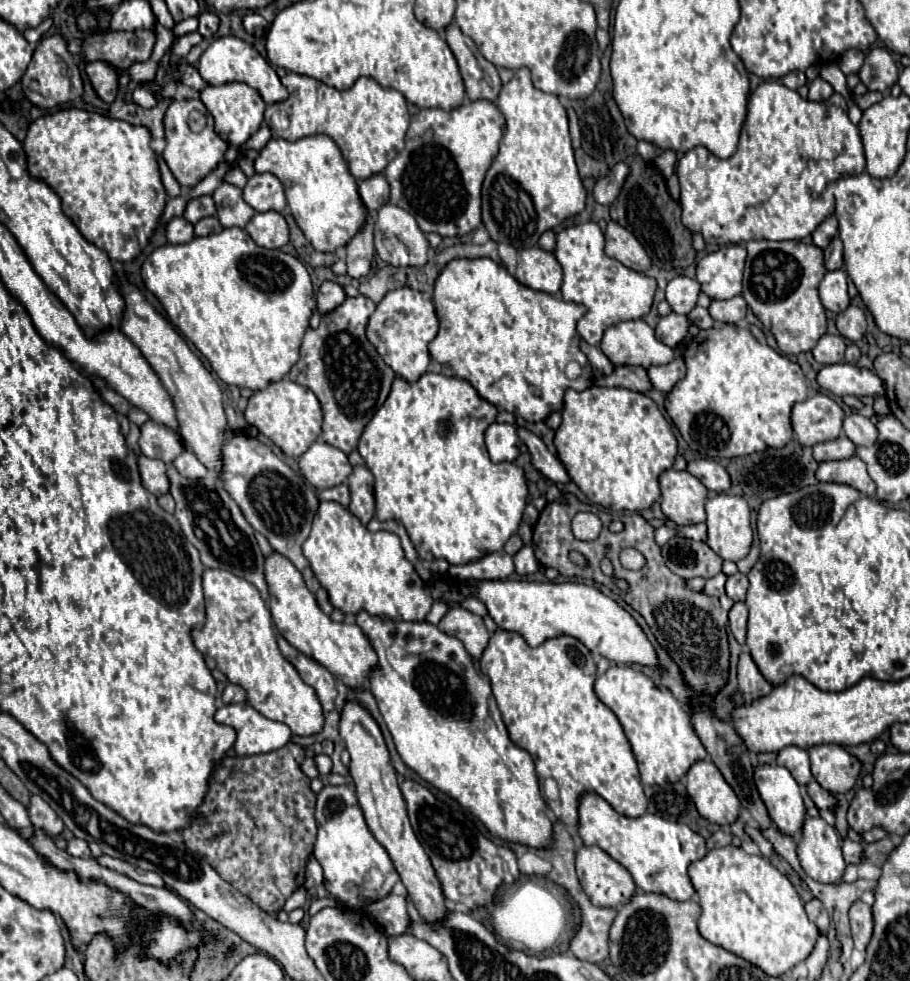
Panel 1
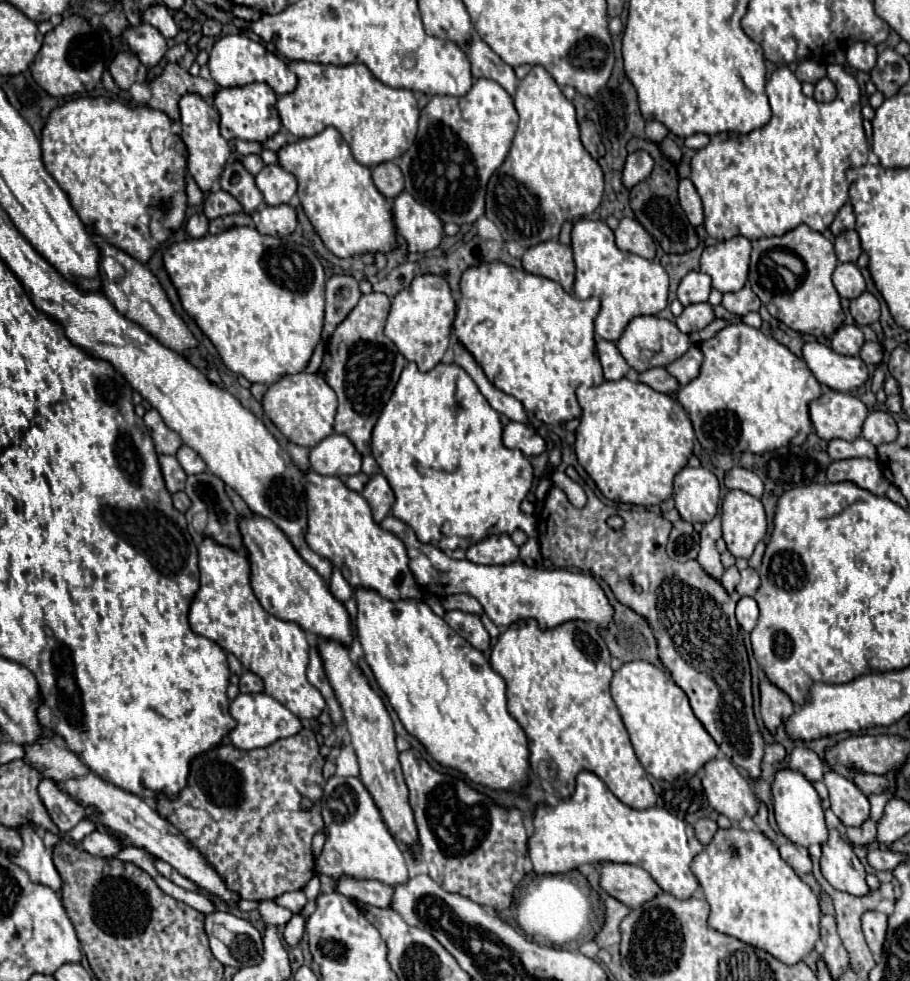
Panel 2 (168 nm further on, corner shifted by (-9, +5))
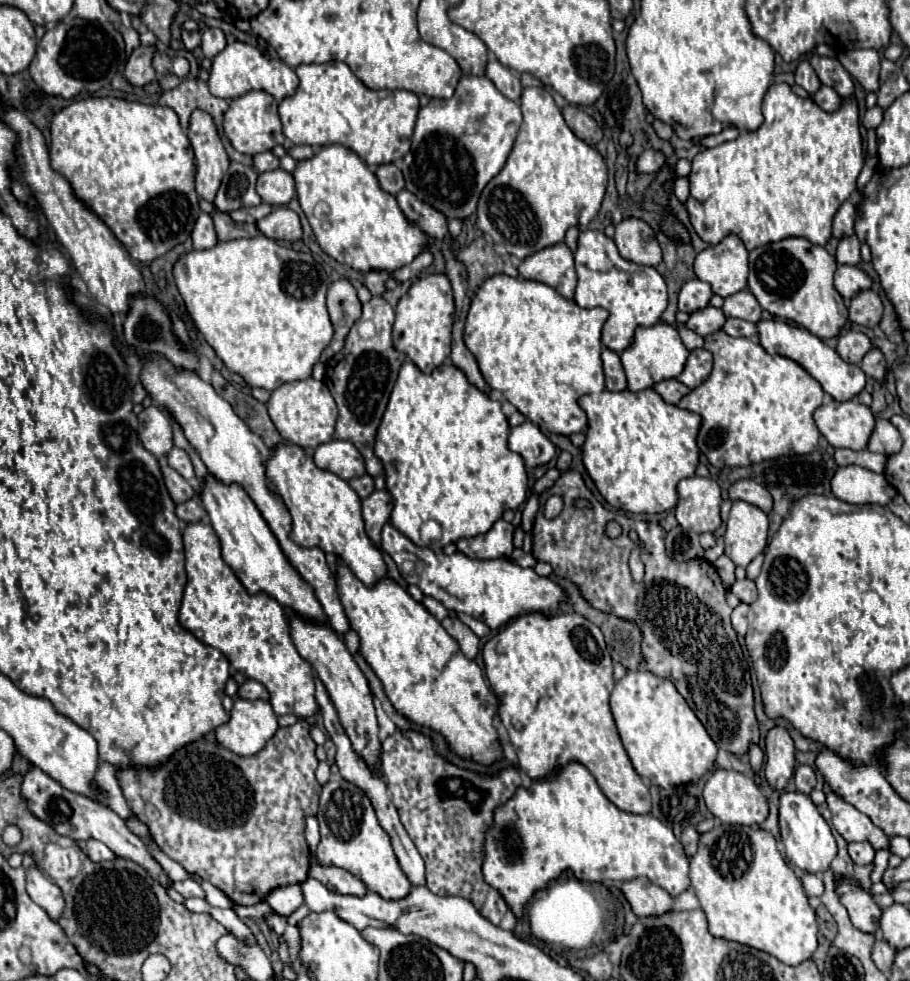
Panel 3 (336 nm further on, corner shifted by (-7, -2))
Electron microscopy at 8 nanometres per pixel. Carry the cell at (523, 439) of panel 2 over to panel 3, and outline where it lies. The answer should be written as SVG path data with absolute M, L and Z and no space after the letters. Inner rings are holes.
M524 422L510 430L508 448L512 452L518 452L530 468L548 464L556 452L554 444L532 422Z

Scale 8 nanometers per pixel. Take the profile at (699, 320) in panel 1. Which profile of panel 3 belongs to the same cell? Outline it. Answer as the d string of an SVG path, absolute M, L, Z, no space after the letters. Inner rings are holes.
M728 318L722 330L728 336L754 336L754 334L758 334L760 344L766 348L766 352L780 354L780 356L786 356L786 358L798 362L814 380L820 382L820 386L824 388L824 392L828 392L838 402L852 400L866 386L866 376L860 370L860 366L844 362L838 356L836 350L832 350L830 346L826 346L820 338L816 338L814 334L810 334L804 328L796 328L796 326L784 324L780 320L760 320L758 324L750 324L750 322L740 320L740 318Z

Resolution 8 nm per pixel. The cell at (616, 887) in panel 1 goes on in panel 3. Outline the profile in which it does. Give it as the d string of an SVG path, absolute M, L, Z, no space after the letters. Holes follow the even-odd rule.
M644 876L622 882L620 892L624 894L628 904L632 906L632 912L638 918L658 916L658 914L664 914L664 912L672 910L672 900L674 898L664 888L652 884Z

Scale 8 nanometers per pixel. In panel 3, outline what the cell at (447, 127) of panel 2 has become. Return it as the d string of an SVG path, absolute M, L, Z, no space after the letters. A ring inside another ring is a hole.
M462 76L452 98L448 100L432 98L428 106L420 108L418 112L416 128L412 134L412 148L400 162L400 170L406 180L406 190L412 192L418 200L442 212L448 220L454 218L466 220L476 212L476 204L484 186L506 164L506 158L514 146L520 124L522 124L520 106L508 100L506 96L502 96L486 76Z

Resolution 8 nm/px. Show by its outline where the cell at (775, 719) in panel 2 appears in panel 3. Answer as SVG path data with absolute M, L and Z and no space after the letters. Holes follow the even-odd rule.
M774 726L766 734L766 780L772 788L780 792L786 788L786 782L794 774L794 742L786 728Z

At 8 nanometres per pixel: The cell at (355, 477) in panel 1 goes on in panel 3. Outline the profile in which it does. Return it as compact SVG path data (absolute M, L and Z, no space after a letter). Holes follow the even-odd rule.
M374 490L368 498L362 500L362 516L364 516L366 532L378 548L380 548L382 526L390 520L392 508L394 508L394 502L386 490Z

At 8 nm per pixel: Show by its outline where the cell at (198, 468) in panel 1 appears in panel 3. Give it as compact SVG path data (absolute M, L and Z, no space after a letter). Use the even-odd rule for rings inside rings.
M172 448L172 452L168 454L168 464L170 464L180 476L184 476L186 480L192 480L192 478L194 478L194 466L192 466L192 462L190 462L190 456L188 456L184 450Z

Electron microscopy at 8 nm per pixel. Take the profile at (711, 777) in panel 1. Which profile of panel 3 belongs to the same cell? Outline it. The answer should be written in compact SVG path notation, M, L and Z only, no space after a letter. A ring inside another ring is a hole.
M720 768L714 770L714 774L708 778L704 786L704 802L706 802L706 808L724 824L752 826L752 824L764 822L768 816L766 798L762 796L756 782L750 776L740 774L736 770L720 770Z

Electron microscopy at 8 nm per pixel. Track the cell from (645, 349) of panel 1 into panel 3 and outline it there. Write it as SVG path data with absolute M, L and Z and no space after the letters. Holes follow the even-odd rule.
M654 324L650 328L638 326L634 332L632 344L620 352L620 360L624 366L626 378L628 378L628 390L632 390L632 392L652 388L652 384L656 384L660 380L676 378L684 368L686 358L688 358L688 350L680 340L678 330L668 324Z

